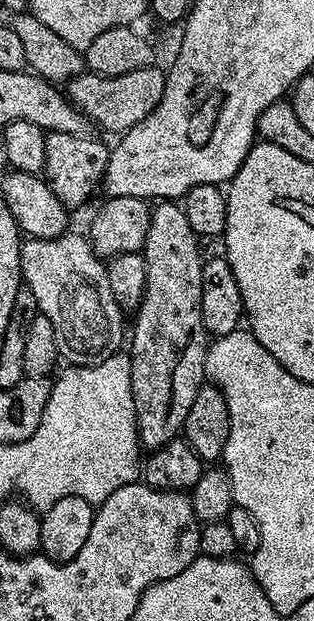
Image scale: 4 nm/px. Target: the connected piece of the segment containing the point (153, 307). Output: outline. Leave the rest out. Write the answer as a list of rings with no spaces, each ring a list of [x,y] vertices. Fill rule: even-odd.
[[[162,201],[150,212],[150,224],[146,234],[144,258],[146,261],[146,288],[142,303],[134,319],[134,336],[129,336],[128,354],[132,365],[132,401],[136,409],[138,442],[143,448],[162,447],[168,441],[179,438],[185,428],[188,409],[196,401],[196,393],[204,386],[206,374],[206,349],[208,336],[202,327],[200,305],[200,281],[204,255],[198,252],[200,240],[192,233],[188,217],[174,201]]]

